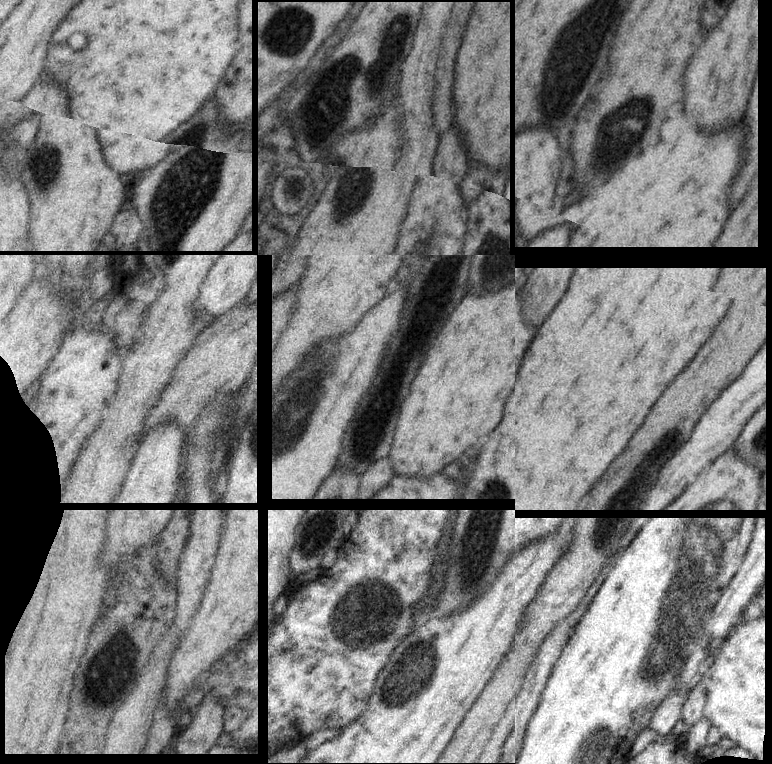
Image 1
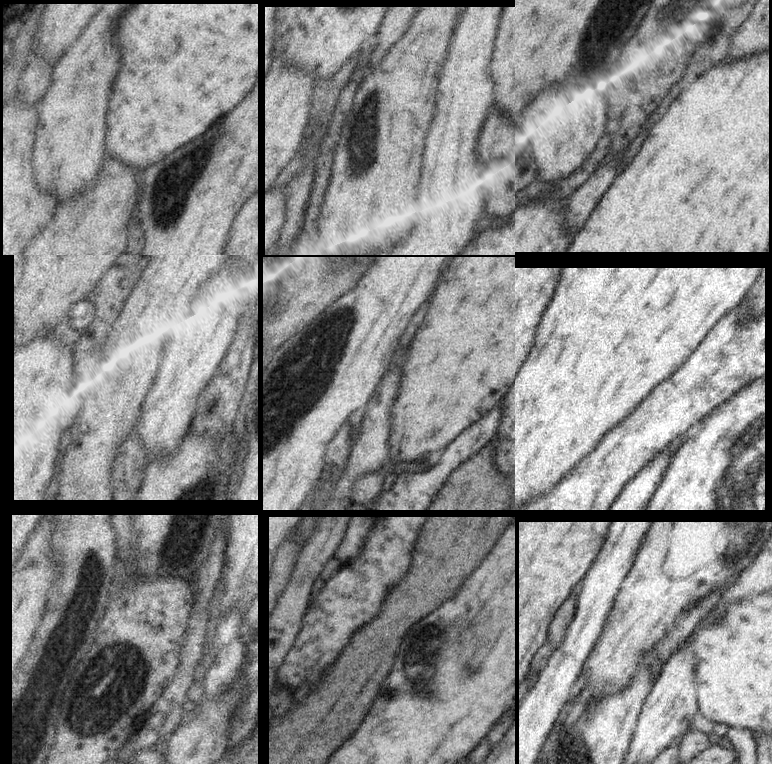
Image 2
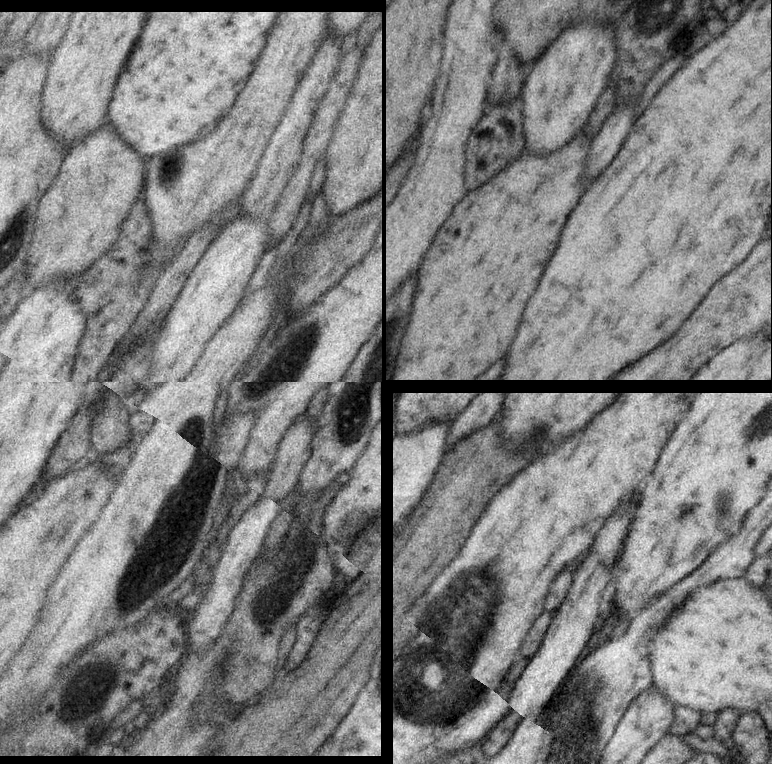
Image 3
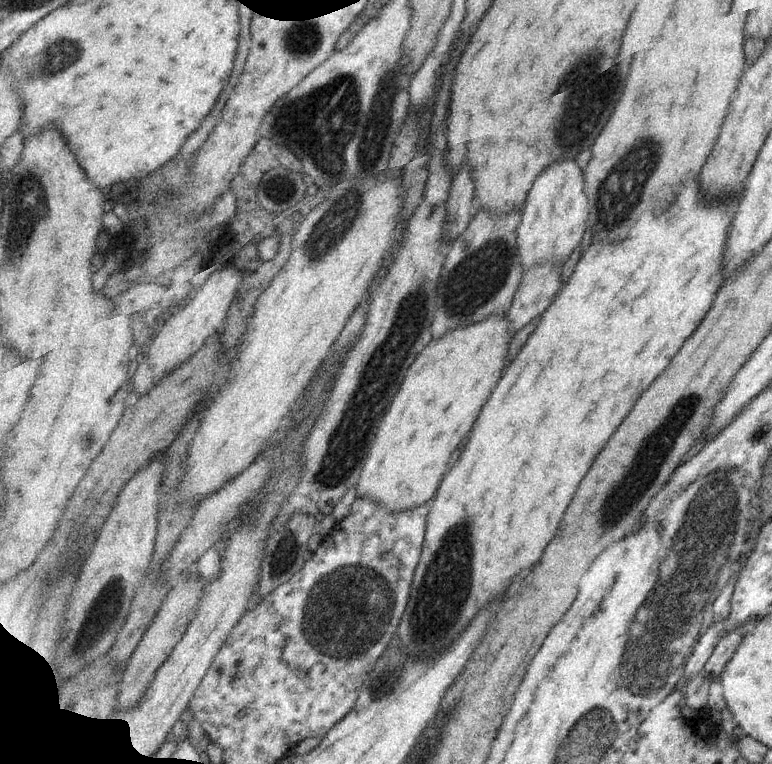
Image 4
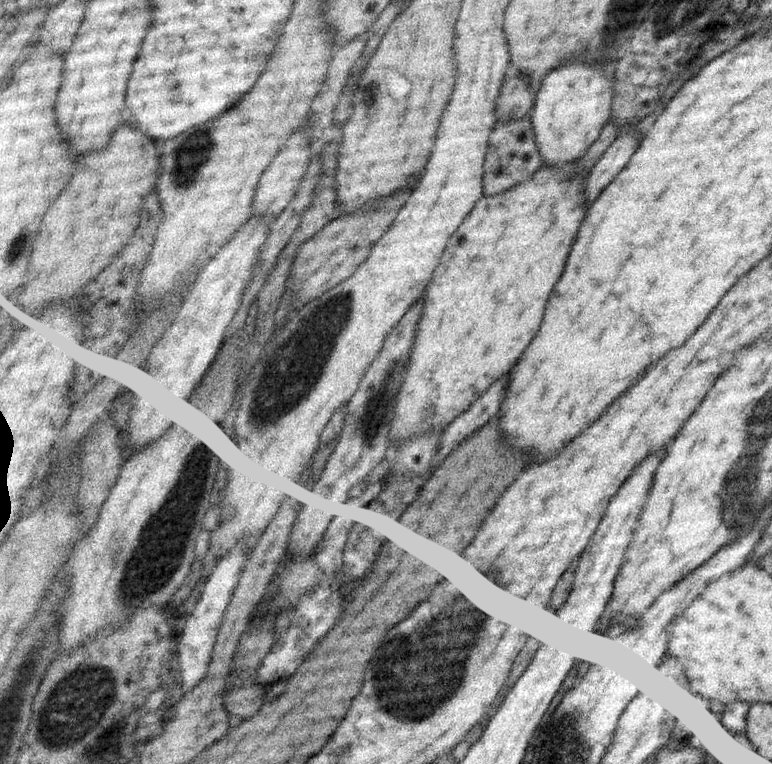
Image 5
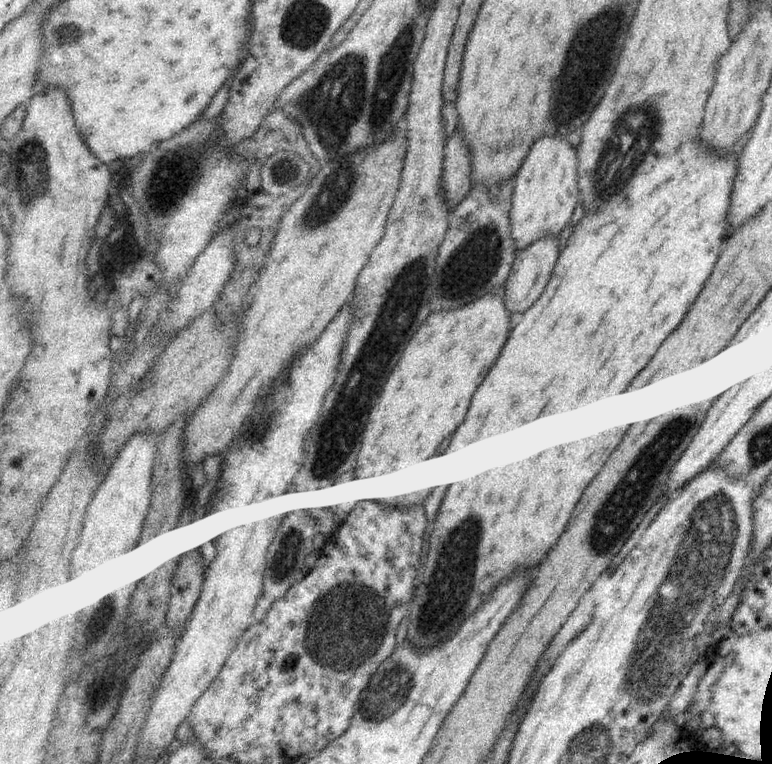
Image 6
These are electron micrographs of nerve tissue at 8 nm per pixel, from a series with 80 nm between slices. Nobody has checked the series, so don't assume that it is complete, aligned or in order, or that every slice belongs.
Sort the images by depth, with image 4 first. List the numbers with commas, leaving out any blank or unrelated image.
4, 6, 1, 2, 5, 3

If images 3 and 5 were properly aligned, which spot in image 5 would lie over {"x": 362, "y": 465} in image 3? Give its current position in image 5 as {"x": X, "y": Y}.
{"x": 382, "y": 474}

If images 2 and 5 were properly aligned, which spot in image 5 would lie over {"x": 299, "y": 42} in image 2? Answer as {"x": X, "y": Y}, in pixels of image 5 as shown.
{"x": 305, "y": 21}

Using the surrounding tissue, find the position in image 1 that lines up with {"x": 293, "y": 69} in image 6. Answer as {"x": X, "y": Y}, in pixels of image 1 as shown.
{"x": 280, "y": 77}

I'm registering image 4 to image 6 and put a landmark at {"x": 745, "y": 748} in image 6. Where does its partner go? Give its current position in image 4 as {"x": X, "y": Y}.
{"x": 750, "y": 729}

